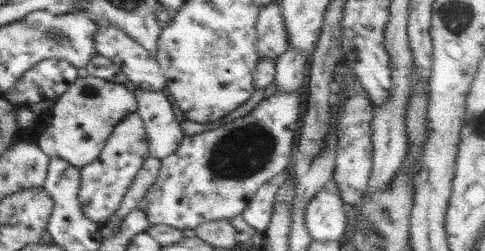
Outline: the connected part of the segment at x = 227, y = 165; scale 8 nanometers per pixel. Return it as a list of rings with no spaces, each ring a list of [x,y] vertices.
[[[301,90],[275,91],[256,104],[250,112],[222,124],[219,128],[202,132],[195,136],[185,136],[178,149],[161,161],[156,182],[148,190],[138,208],[146,213],[151,225],[166,224],[180,229],[193,229],[206,221],[230,219],[246,209],[250,200],[266,181],[277,180],[287,172],[291,164],[290,152],[294,148],[295,134],[300,131],[299,119]]]

